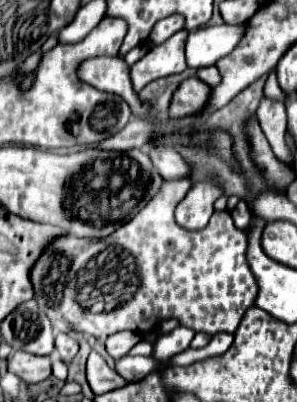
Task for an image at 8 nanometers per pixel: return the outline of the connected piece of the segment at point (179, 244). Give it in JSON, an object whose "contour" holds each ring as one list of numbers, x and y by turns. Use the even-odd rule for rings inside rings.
{"contour":[[190,178,164,180,162,190,124,226,104,240,92,238,58,238,48,246,32,268,32,284,36,292,38,306,46,312,50,320,62,318,74,330,106,340,110,334,120,330,132,330,138,334,154,332,160,320,178,318,182,326,188,326,196,332,206,332,210,336,218,332,236,332,244,312,254,304,258,286,246,262,248,230,238,230,232,222,228,210,214,212,212,220,204,230,182,230,174,220,174,208,184,198,192,186]]}

